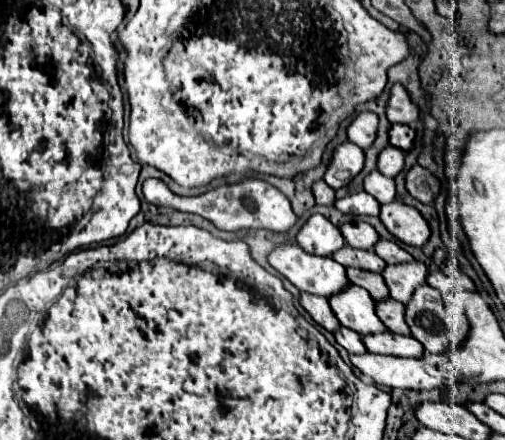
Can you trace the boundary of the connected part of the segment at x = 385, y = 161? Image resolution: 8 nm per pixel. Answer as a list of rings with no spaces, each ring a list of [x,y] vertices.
[[[387,147],[381,155],[379,155],[379,163],[377,163],[377,169],[385,175],[385,177],[391,177],[395,179],[405,167],[405,153],[397,147]]]

